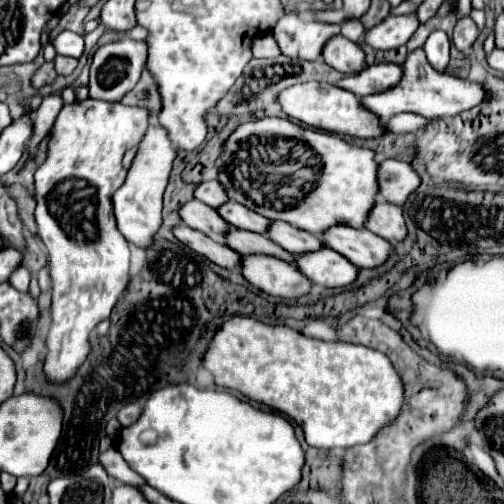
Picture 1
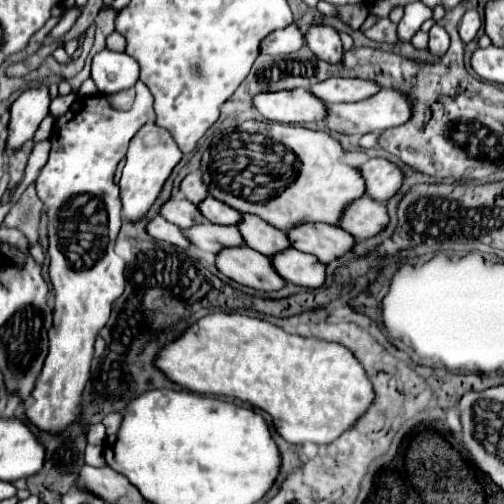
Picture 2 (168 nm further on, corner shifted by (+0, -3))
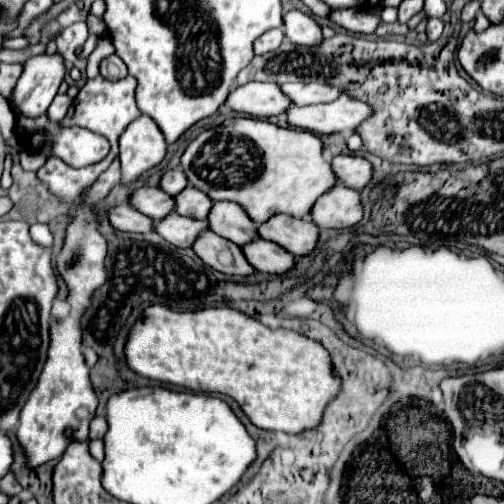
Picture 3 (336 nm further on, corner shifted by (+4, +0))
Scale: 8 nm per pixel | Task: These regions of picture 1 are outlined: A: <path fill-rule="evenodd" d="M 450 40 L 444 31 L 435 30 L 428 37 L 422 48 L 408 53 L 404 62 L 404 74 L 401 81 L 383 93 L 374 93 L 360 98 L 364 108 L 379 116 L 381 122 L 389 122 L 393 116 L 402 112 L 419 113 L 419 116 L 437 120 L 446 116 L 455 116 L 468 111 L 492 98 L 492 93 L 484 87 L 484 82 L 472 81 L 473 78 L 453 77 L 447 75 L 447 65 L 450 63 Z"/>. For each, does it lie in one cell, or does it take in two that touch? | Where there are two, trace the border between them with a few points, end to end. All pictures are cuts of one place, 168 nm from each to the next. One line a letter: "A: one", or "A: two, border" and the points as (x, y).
A: two, border (422, 48), (426, 60), (436, 70), (445, 74)

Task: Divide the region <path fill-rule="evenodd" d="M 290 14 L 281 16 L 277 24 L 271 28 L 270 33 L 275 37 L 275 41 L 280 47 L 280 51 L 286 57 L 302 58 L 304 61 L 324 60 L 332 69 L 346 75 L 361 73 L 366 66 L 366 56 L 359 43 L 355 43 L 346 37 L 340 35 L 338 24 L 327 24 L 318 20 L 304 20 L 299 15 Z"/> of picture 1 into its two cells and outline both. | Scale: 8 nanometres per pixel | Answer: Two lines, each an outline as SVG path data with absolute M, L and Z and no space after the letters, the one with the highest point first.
M291 10L290 14L281 16L270 30L280 51L286 57L302 58L304 61L322 60L323 46L340 34L341 27L305 17L303 21L294 13Z
M340 34L323 46L322 60L345 76L361 73L366 66L366 56L360 44Z

